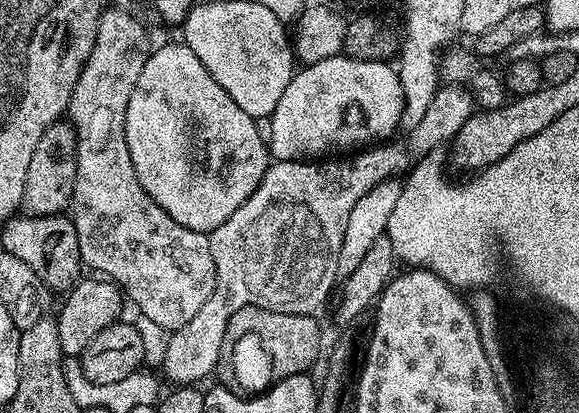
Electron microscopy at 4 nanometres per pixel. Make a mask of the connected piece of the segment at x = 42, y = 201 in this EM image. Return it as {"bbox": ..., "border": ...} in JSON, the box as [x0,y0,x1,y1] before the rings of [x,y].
{"bbox":[22,119,77,217],"border":[[[60,119],[41,135],[41,143],[33,151],[29,171],[25,175],[25,195],[22,208],[33,217],[53,217],[62,214],[73,199],[77,179],[77,138],[70,120]]]}

